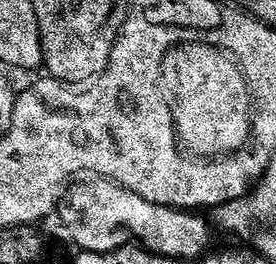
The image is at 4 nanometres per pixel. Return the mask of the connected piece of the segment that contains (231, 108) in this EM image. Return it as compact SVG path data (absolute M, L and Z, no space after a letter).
M179 44L165 55L164 78L170 81L168 109L174 117L174 129L187 151L198 156L222 156L227 152L241 151L247 145L251 115L248 113L246 83L235 65L221 51L201 44Z

